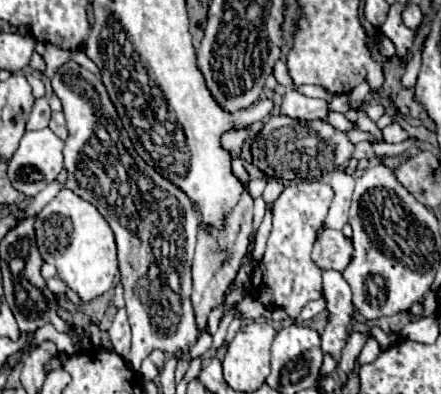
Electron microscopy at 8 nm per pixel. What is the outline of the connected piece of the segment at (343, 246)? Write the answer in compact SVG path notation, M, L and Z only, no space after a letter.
M325 228L313 246L311 260L321 268L321 270L337 270L343 272L345 266L353 258L353 244L347 240L339 230L329 230Z

